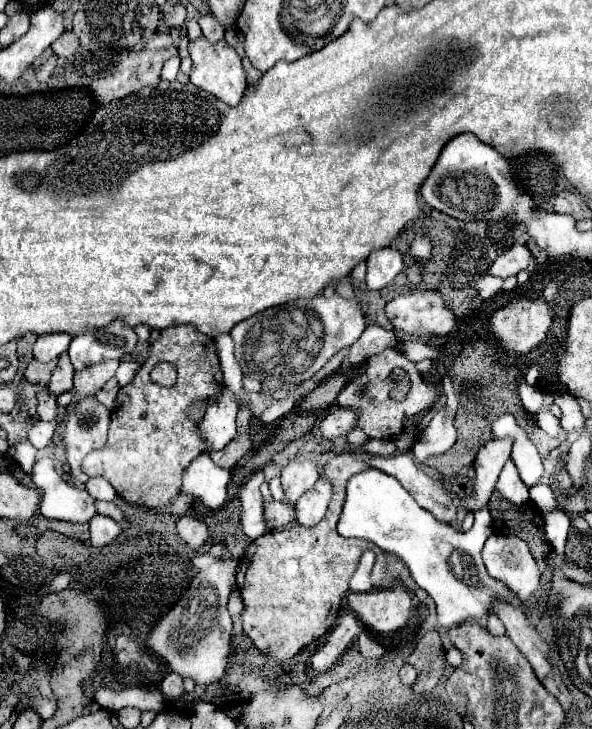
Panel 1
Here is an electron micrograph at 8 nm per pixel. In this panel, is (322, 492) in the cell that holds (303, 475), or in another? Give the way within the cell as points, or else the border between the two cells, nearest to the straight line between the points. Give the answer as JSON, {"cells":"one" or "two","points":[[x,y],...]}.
{"cells":"two","points":[[295,507],[296,502],[308,490],[311,490],[316,485],[316,482],[321,478]]}

